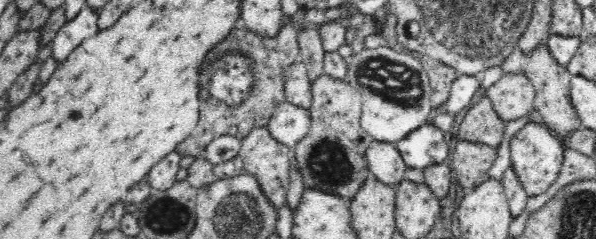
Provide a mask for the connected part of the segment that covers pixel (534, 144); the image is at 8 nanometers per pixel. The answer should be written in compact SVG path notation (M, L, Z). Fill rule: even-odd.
M528 122L522 129L514 133L510 140L510 157L513 170L529 197L545 193L559 178L563 168L564 142L553 137L542 124Z

